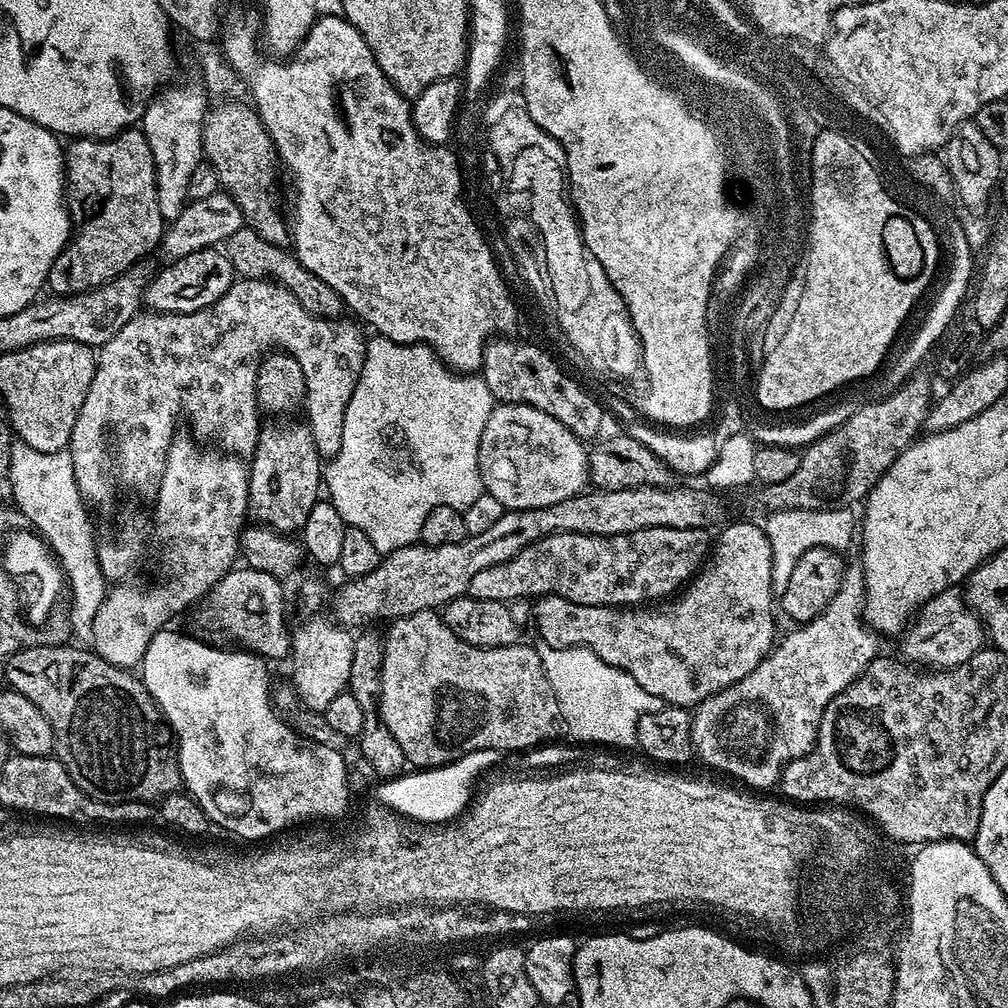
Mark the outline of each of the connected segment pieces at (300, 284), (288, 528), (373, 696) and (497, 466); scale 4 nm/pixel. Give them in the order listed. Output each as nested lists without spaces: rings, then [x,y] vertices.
[[[241,226],[238,234],[226,241],[226,255],[237,277],[246,280],[275,280],[283,288],[290,290],[290,294],[294,294],[294,298],[298,298],[300,305],[310,314],[330,320],[345,311],[344,301],[335,290],[326,286],[326,282],[322,282],[320,276],[310,274],[310,270],[303,268],[291,251],[266,242],[266,238],[262,238],[253,228]]]
[[[265,423],[260,430],[260,441],[256,447],[256,452],[250,457],[250,471],[248,473],[248,506],[251,515],[256,515],[255,519],[259,523],[272,528],[275,532],[283,532],[285,534],[299,533],[304,527],[306,517],[310,514],[310,510],[314,510],[317,500],[322,496],[322,457],[319,450],[316,449],[316,438],[312,434],[311,427],[307,423],[304,424],[268,424]]]
[[[360,630],[355,633],[352,645],[354,659],[350,662],[350,678],[347,691],[354,694],[362,706],[362,730],[358,737],[360,752],[364,760],[377,772],[380,778],[398,777],[405,771],[406,761],[402,754],[402,746],[394,739],[394,734],[380,717],[380,687],[382,686],[382,662],[384,661],[384,636],[381,633]]]
[[[498,404],[493,407],[490,418],[487,419],[486,427],[479,440],[479,472],[480,480],[483,482],[485,491],[489,492],[502,502],[506,510],[514,509],[536,509],[545,508],[548,505],[557,504],[560,501],[569,500],[571,497],[580,495],[587,489],[590,477],[588,475],[588,455],[587,449],[582,446],[583,441],[572,431],[566,430],[556,418],[551,418],[545,411],[538,410],[536,407],[526,406],[525,404]]]

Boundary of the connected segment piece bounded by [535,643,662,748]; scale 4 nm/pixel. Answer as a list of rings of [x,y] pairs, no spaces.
[[[542,643],[535,645],[542,658],[546,678],[558,698],[563,727],[581,745],[613,744],[616,748],[636,744],[636,727],[647,712],[656,712],[662,702],[654,694],[642,690],[630,674],[602,662],[589,648],[551,648]]]

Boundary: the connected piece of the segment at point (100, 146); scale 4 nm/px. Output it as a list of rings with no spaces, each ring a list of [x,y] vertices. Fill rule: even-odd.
[[[125,130],[117,136],[107,138],[76,138],[67,145],[64,152],[64,178],[66,181],[66,211],[70,217],[70,224],[75,231],[71,233],[70,239],[63,250],[56,255],[56,260],[48,272],[47,287],[53,288],[56,296],[75,296],[78,292],[89,292],[91,288],[102,286],[110,282],[114,277],[121,276],[129,271],[147,252],[152,252],[161,247],[166,231],[166,221],[163,214],[158,210],[158,186],[156,185],[156,167],[154,166],[154,154],[150,154],[150,142],[146,142],[143,131]]]

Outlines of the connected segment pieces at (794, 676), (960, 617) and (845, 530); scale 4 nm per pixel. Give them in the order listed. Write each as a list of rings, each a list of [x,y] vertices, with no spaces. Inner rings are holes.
[[[849,563],[842,586],[826,610],[797,628],[800,629],[790,633],[784,641],[781,639],[765,660],[740,680],[740,692],[744,692],[744,696],[764,696],[764,700],[776,708],[780,744],[776,744],[776,752],[772,752],[772,768],[780,764],[780,756],[795,760],[800,744],[813,747],[826,706],[864,673],[870,661],[877,659],[878,636],[864,619],[863,567],[859,563]],[[796,712],[800,712],[800,716],[796,716]],[[796,724],[808,724],[808,728],[796,728]]]
[[[948,588],[945,592],[939,592],[920,609],[902,636],[905,661],[913,660],[916,663],[913,665],[943,670],[966,662],[985,647],[986,629],[980,623],[980,617],[968,607],[967,599],[958,593],[956,588]]]
[[[849,507],[822,511],[781,509],[769,517],[771,520],[763,525],[763,530],[770,542],[772,592],[775,597],[779,598],[786,592],[786,585],[790,582],[790,575],[798,564],[798,558],[808,549],[821,547],[845,551],[844,548],[852,540],[855,526],[856,529],[858,526],[857,517],[855,520],[853,512],[855,511]]]

